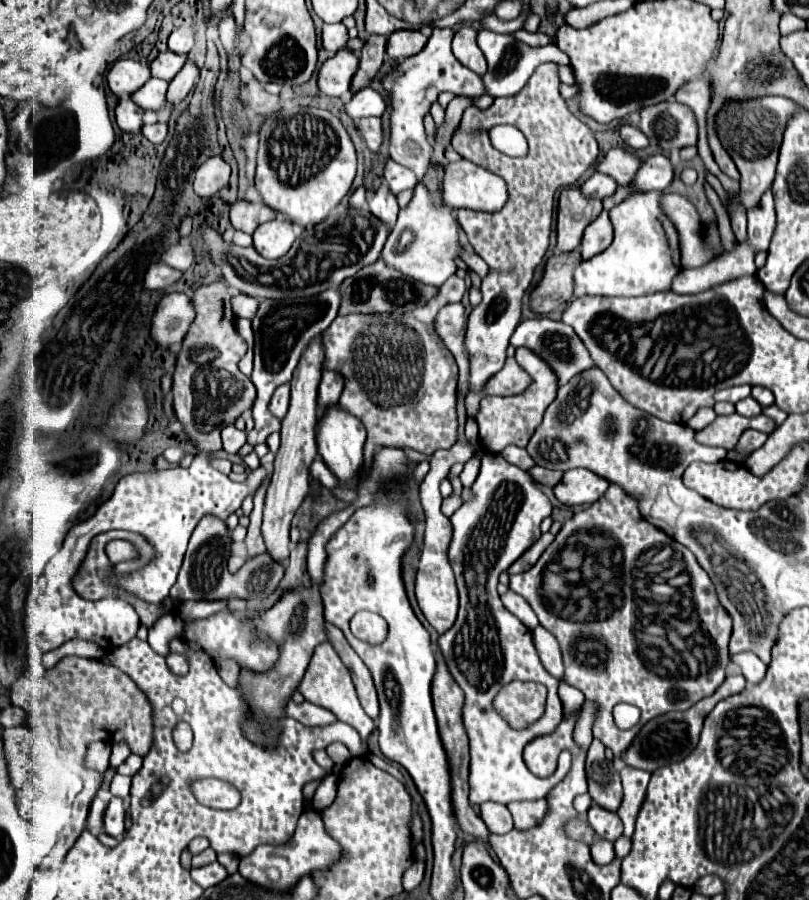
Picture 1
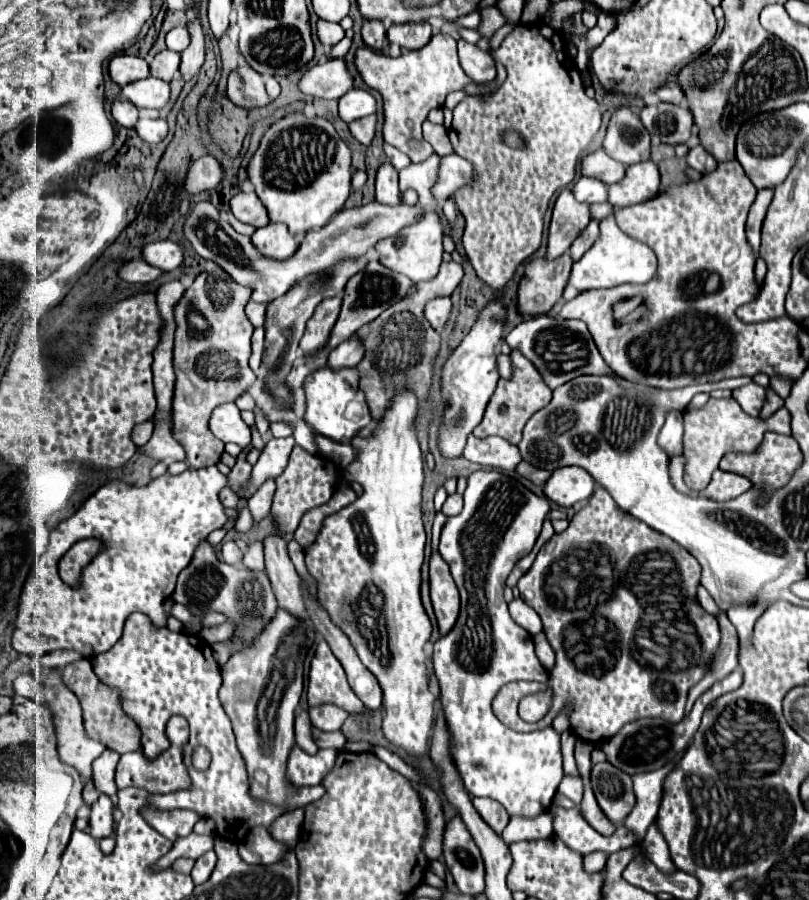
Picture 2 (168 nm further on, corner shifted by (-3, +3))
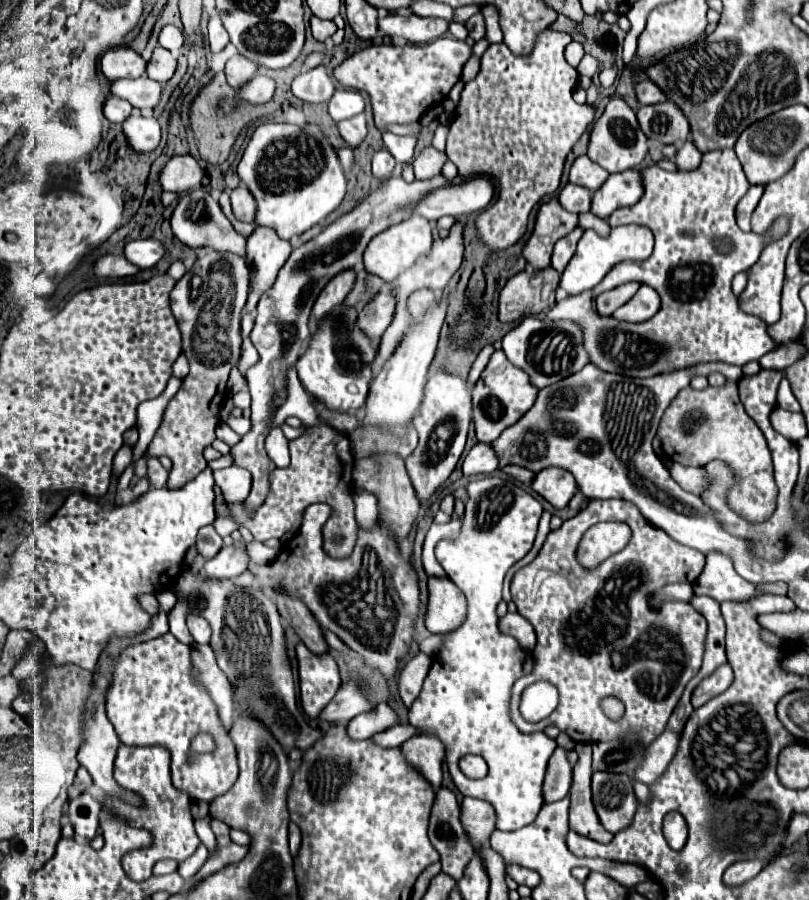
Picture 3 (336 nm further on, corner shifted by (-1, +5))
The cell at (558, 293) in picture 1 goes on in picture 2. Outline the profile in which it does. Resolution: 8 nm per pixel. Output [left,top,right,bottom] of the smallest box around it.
[518,253,574,315]

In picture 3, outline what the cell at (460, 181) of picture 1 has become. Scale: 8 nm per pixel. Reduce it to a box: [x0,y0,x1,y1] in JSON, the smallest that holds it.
[412,147,448,179]

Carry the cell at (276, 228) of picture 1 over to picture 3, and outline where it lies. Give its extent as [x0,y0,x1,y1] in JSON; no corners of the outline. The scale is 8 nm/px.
[246,227,290,293]

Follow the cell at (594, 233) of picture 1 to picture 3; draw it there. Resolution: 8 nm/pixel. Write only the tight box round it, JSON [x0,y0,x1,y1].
[550,227,582,273]

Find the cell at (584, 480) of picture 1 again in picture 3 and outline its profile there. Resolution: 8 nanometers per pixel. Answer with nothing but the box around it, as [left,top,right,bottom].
[532,469,578,509]

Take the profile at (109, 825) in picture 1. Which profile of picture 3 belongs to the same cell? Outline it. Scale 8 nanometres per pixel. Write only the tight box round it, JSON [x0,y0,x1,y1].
[68,793,102,841]

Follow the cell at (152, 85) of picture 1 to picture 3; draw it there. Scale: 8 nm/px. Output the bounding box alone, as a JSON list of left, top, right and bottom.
[112,75,162,107]

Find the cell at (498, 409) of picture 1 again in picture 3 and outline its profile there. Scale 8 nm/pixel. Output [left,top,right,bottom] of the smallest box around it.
[472,351,538,443]

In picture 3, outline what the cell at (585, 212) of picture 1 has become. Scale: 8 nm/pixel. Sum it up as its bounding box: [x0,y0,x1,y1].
[522,199,578,269]

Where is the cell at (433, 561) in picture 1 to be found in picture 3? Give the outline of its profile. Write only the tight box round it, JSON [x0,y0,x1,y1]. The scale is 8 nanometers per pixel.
[426,579,466,633]

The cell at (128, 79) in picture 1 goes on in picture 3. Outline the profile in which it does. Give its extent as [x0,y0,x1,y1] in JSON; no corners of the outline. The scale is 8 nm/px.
[100,45,146,81]

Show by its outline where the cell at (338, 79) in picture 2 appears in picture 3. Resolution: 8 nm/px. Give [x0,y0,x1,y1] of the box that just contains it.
[292,65,334,103]

